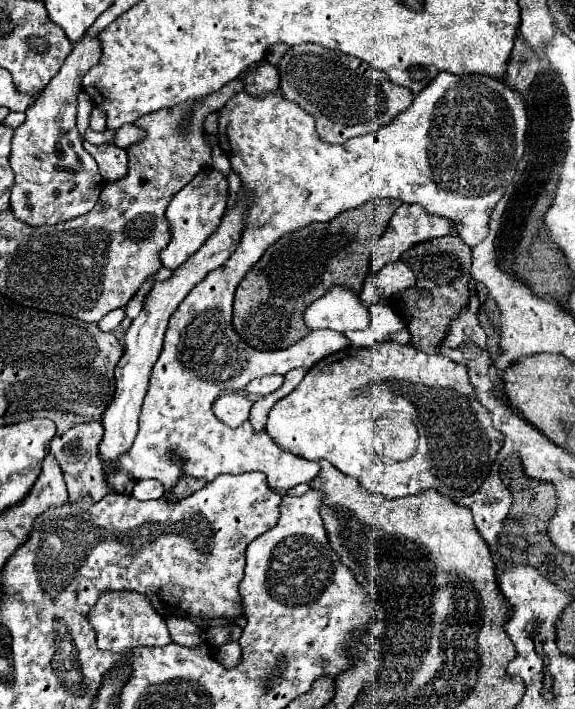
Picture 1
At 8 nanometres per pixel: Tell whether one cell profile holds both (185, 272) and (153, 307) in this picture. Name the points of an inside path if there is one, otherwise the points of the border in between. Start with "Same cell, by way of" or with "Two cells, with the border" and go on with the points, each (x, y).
Same cell, by way of (169, 289)

